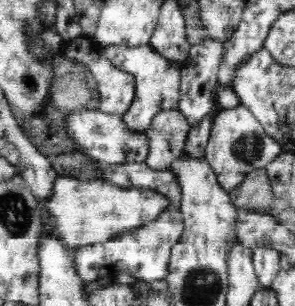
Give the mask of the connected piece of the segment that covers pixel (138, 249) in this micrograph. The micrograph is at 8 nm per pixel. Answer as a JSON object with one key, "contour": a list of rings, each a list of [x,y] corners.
{"contour":[[[172,208],[167,212],[153,224],[129,229],[102,242],[76,245],[72,251],[72,260],[77,273],[87,283],[98,281],[101,277],[113,277],[115,273],[121,272],[135,273],[143,282],[165,279],[172,247],[179,243],[184,233],[180,211]]]}

